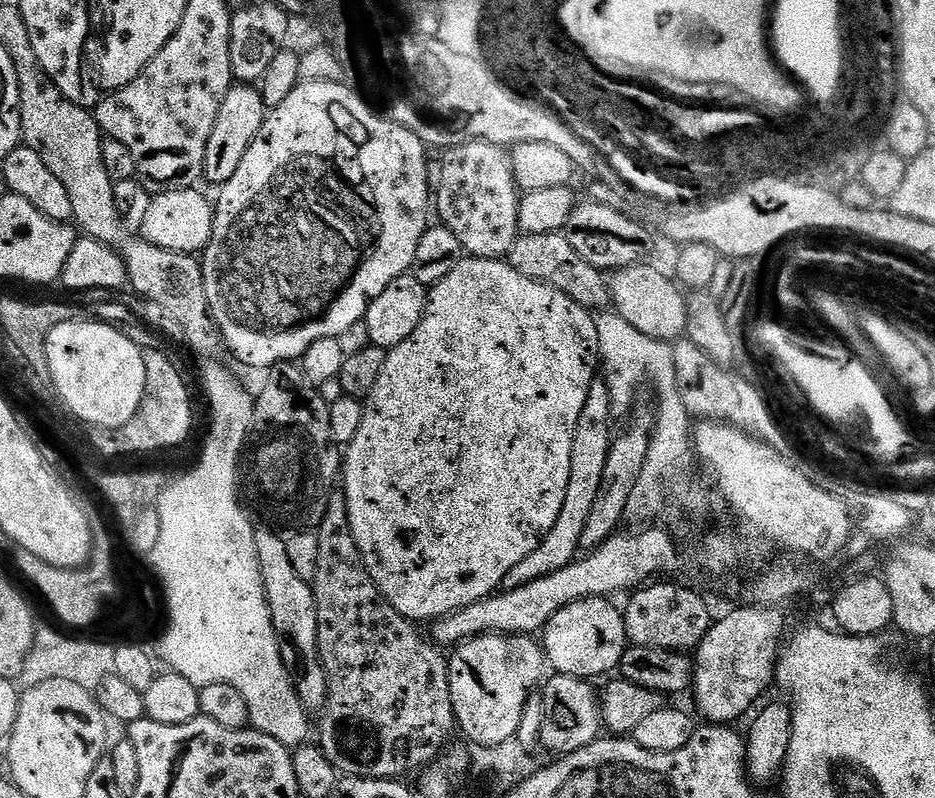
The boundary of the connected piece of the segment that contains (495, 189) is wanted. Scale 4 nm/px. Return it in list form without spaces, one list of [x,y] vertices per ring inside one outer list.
[[[460,144],[456,148],[449,148],[443,153],[444,165],[440,168],[440,189],[436,188],[434,192],[434,212],[438,218],[439,223],[446,228],[449,228],[458,238],[461,243],[463,251],[469,257],[479,258],[482,260],[504,260],[505,257],[517,247],[518,237],[520,232],[520,192],[522,193],[521,185],[516,185],[516,172],[512,169],[512,160],[508,157],[509,149],[498,144]]]

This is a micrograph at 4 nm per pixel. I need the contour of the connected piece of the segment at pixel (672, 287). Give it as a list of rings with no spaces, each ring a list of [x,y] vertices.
[[[637,266],[621,271],[620,292],[618,288],[619,315],[624,317],[642,334],[655,340],[676,342],[680,335],[687,333],[690,328],[689,307],[685,293],[680,293],[675,279],[669,278],[663,271],[648,268],[652,266]]]

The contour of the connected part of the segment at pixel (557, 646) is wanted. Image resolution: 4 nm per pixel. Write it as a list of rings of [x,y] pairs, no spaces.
[[[595,596],[589,600],[579,600],[566,606],[543,629],[542,647],[547,659],[556,667],[557,673],[566,676],[593,678],[592,676],[607,677],[621,667],[625,652],[630,647],[628,627],[624,624],[623,611],[612,605],[608,598]]]

